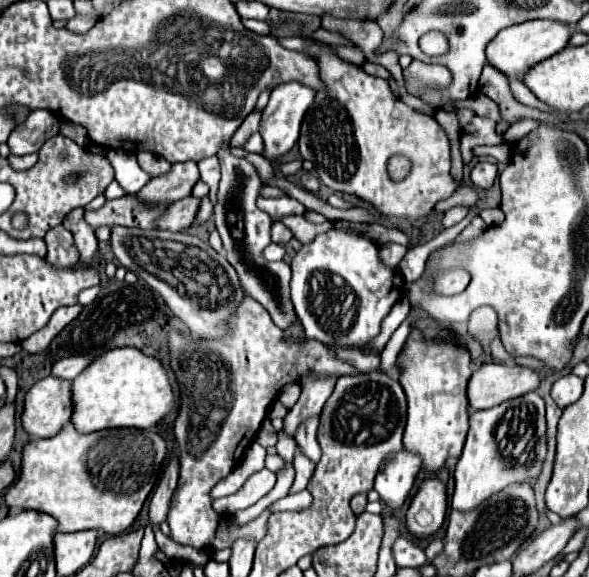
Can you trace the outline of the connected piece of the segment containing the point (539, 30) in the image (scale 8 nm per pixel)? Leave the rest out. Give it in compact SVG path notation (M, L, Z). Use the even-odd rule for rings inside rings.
M528 20L522 24L514 24L514 26L500 30L490 40L490 44L486 46L486 60L498 72L506 74L510 80L522 82L522 76L526 74L526 70L530 70L538 62L550 58L554 52L560 52L568 44L570 34L572 34L572 26L566 26L566 24L554 22L554 20Z

